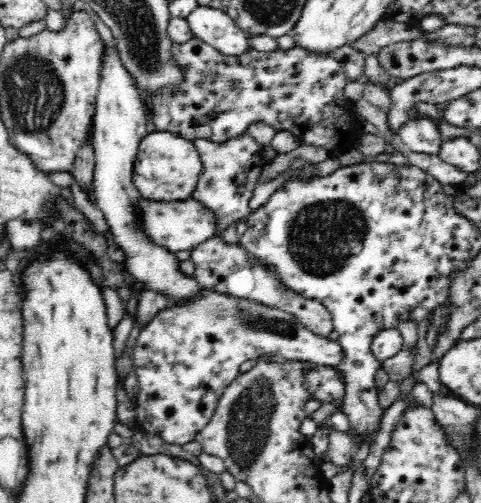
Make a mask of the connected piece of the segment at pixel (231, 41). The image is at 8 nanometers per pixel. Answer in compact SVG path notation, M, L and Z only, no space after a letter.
M198 5L186 20L194 37L226 55L239 55L250 49L247 33L223 10Z

